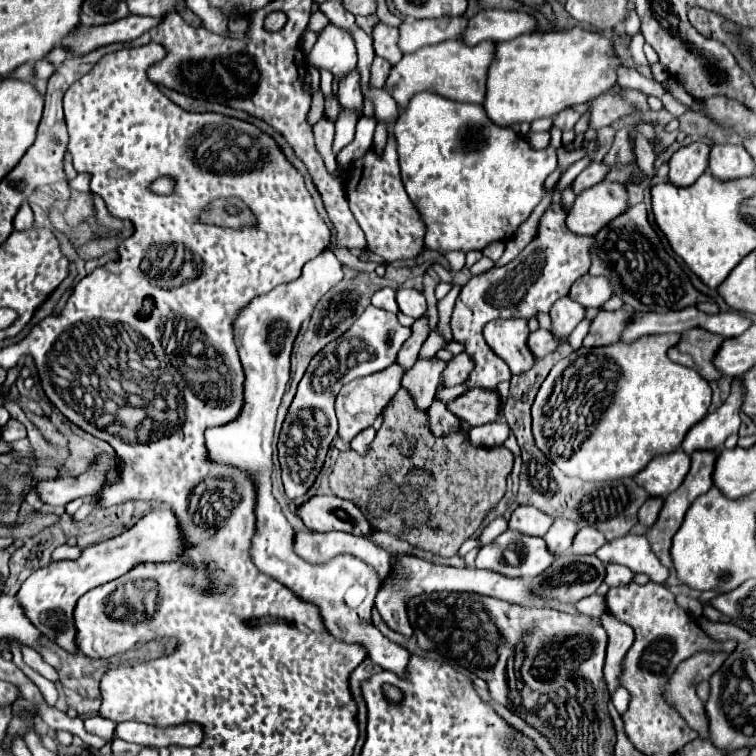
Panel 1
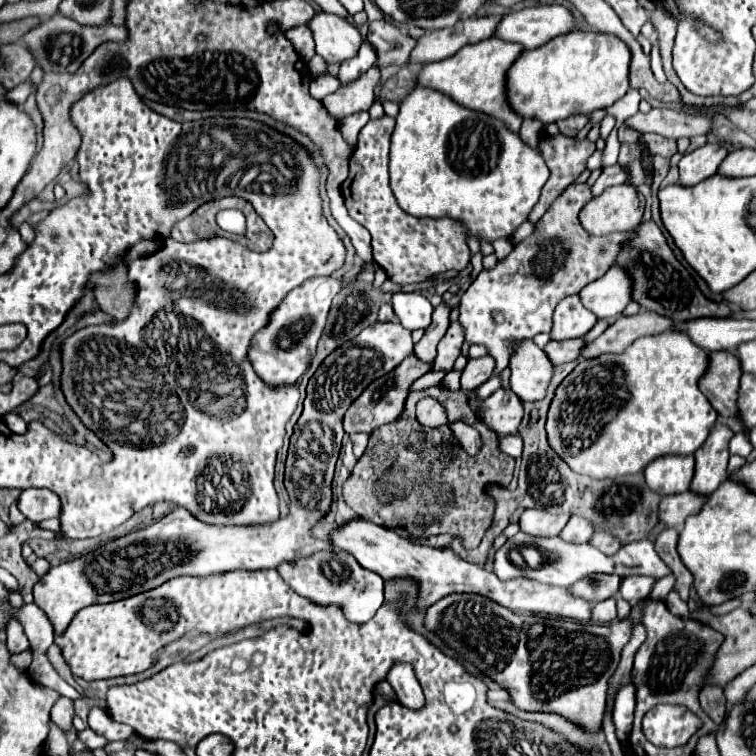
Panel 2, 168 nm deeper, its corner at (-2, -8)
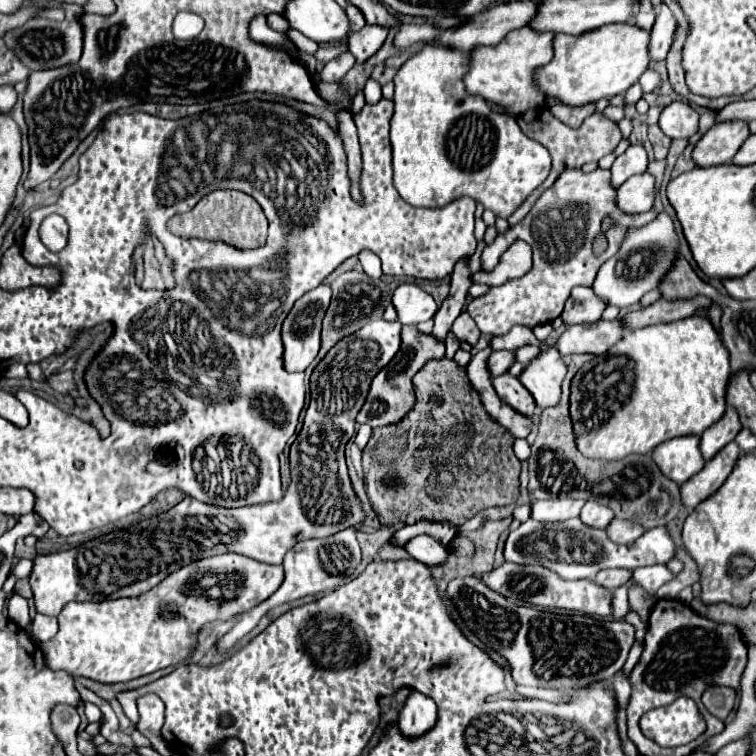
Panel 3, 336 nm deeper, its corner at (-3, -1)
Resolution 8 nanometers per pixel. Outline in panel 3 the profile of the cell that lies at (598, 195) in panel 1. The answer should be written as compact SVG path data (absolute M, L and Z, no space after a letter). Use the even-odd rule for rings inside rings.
M642 173L630 177L622 187L616 189L618 207L624 213L644 213L654 205L654 177L650 173Z

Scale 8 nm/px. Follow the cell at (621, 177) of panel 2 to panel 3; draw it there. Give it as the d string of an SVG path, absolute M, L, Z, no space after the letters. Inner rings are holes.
M630 145L612 165L612 187L620 187L628 177L644 173L648 167L648 155L642 145Z

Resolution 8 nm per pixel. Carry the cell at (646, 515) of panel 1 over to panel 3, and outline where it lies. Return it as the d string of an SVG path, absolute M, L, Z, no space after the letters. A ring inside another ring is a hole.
M732 441L732 443L728 443L728 447L724 447L724 451L720 451L720 455L716 455L716 459L706 461L704 469L682 485L682 489L680 489L682 503L686 507L696 507L700 501L704 501L714 491L718 491L718 487L730 475L738 457L740 457L740 449Z

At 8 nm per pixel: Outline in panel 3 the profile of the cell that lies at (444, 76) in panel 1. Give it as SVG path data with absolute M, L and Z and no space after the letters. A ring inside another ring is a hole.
M522 27L522 29L508 33L500 41L500 45L476 47L472 51L470 71L464 77L466 89L472 95L480 95L486 101L512 111L512 115L520 115L526 109L540 107L544 103L544 93L536 85L534 73L538 67L546 65L552 59L554 35L556 33L538 33L532 27Z

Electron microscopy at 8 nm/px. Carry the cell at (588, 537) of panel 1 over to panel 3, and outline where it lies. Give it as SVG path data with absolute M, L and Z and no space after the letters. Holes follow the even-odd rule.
M614 519L608 527L608 537L614 541L614 543L634 543L646 529L640 527L640 523L632 523L632 521L624 521L624 519Z

